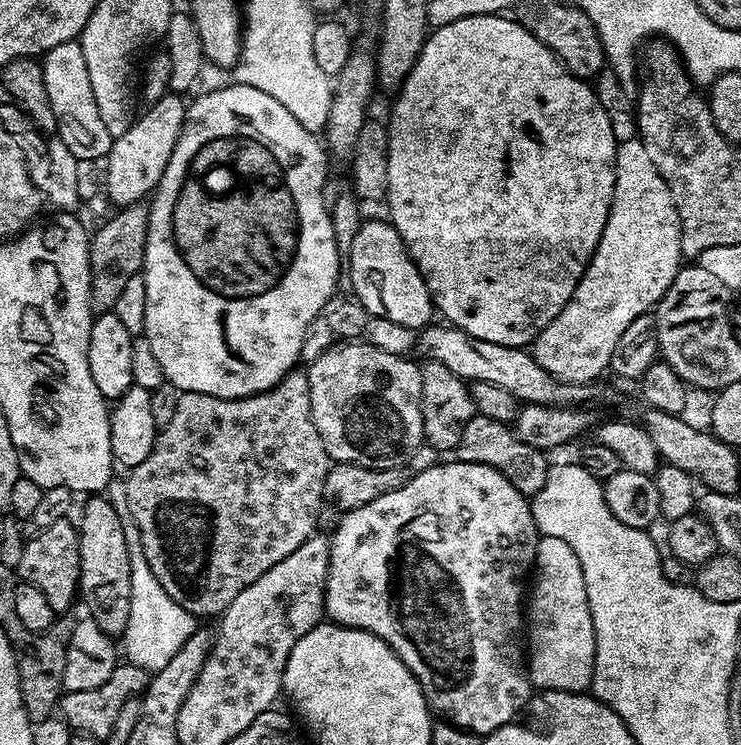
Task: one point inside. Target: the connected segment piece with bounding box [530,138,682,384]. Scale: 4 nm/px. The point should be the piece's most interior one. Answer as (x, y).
(636, 260)

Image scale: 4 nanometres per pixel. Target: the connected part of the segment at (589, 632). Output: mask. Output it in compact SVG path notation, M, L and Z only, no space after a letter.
M540 536L536 541L534 579L526 600L528 680L536 690L561 694L587 693L592 687L595 657L594 622L578 554L574 554L562 538Z

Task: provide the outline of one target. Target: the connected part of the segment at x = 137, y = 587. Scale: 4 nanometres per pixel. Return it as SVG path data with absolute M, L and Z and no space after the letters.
M114 478L109 482L106 495L110 506L118 514L122 521L122 531L126 533L126 550L130 554L130 622L126 626L122 637L122 652L126 655L127 663L134 666L142 666L142 670L154 673L162 670L178 650L182 650L182 644L190 634L194 634L198 627L197 617L191 616L166 590L162 590L162 582L154 578L154 570L146 562L142 554L142 538L138 534L138 526L130 514L130 506L126 502L126 486L124 480Z

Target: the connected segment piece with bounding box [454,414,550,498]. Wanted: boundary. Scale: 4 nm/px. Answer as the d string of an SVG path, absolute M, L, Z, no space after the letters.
M474 415L466 422L466 430L462 430L462 439L454 450L455 459L470 462L472 465L481 464L498 470L526 498L534 497L542 486L546 486L550 461L539 448L522 442L509 425L494 422L494 418Z

